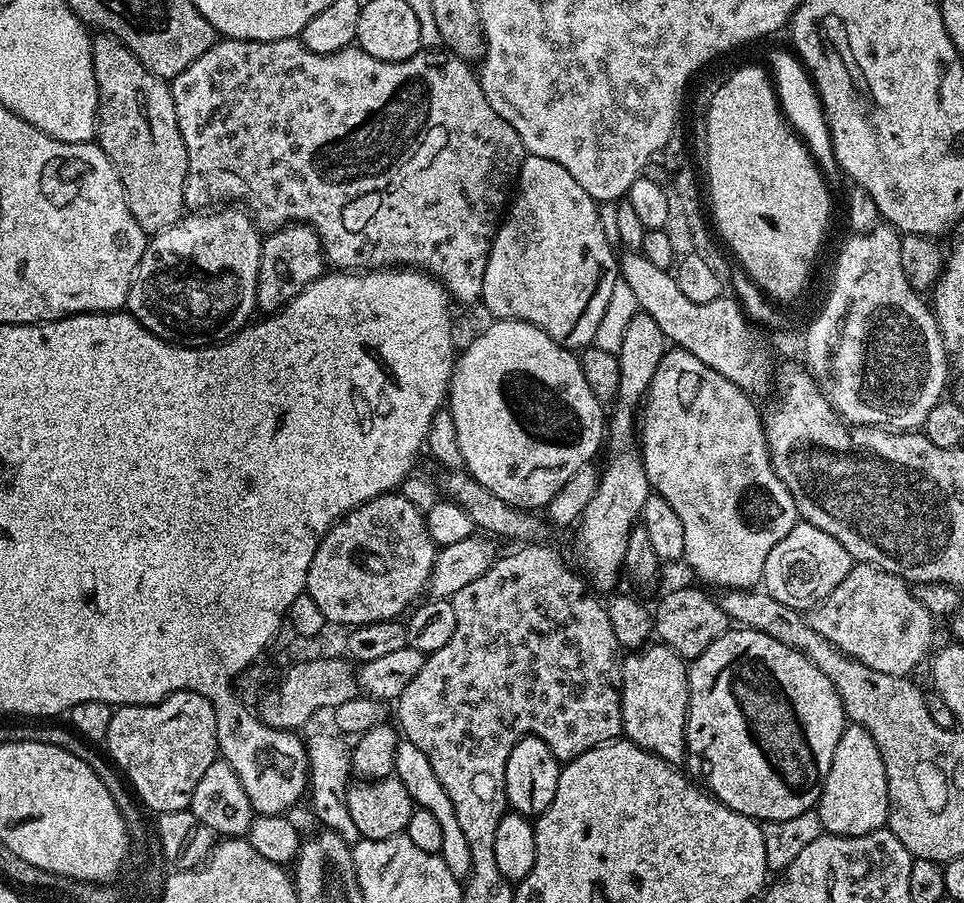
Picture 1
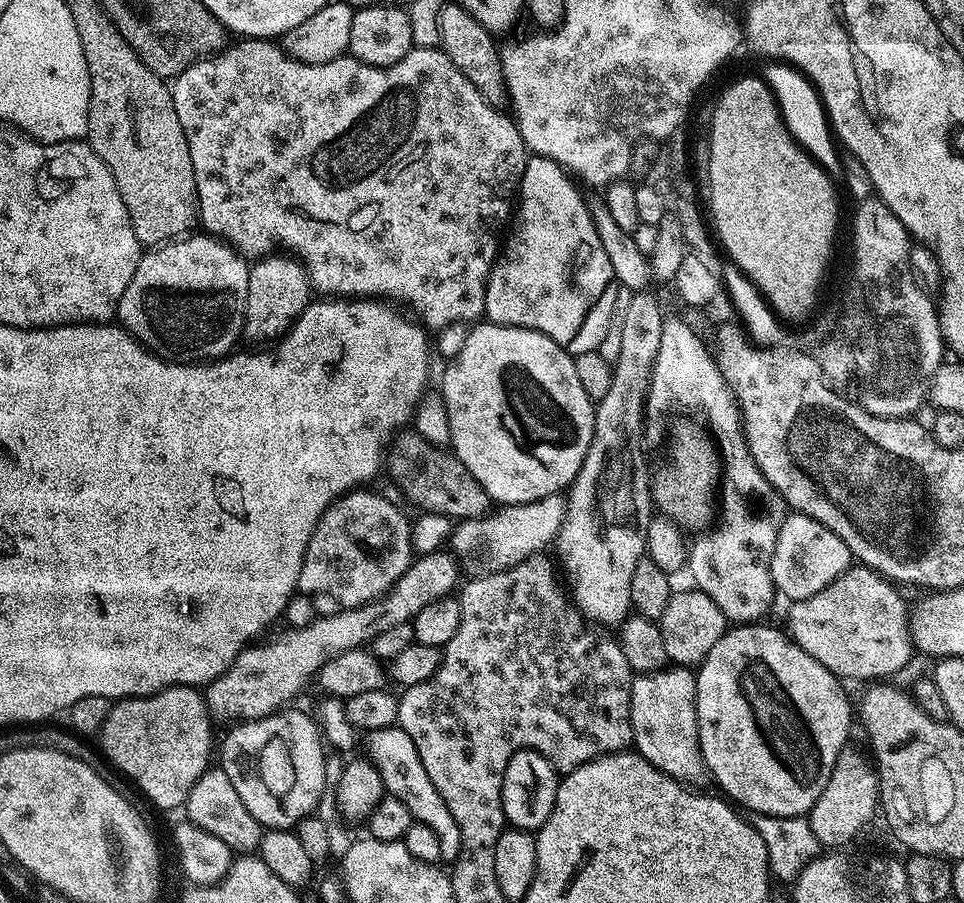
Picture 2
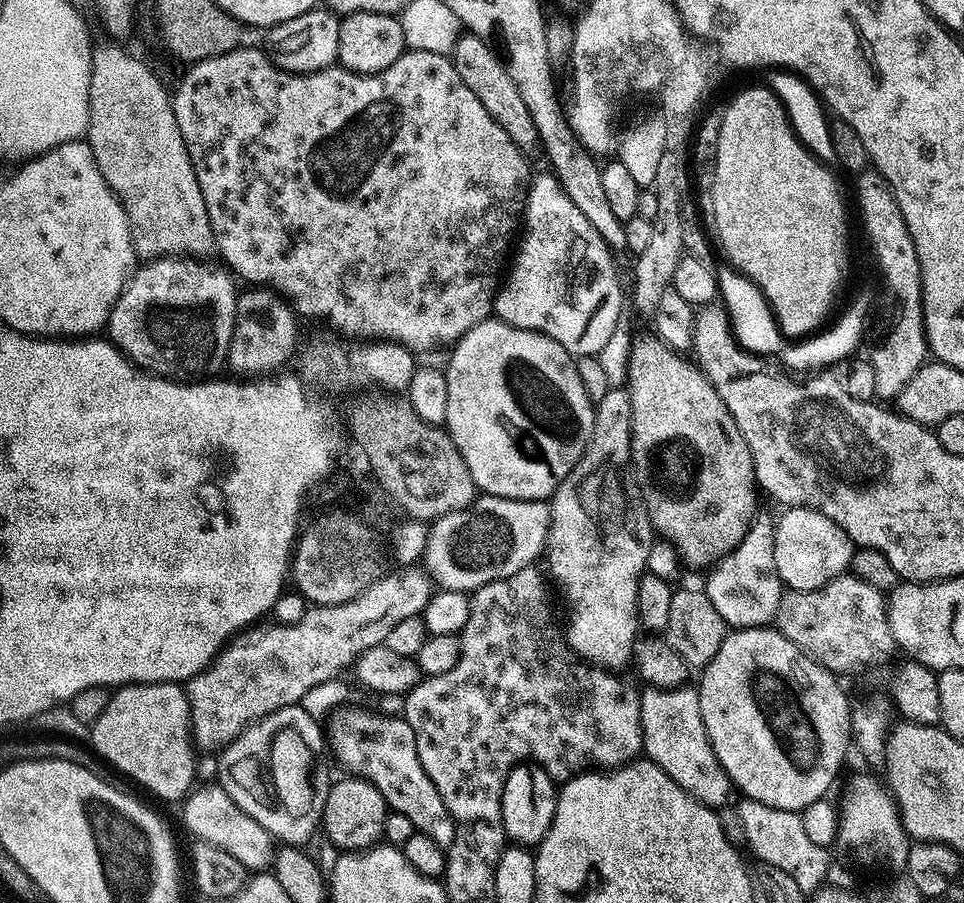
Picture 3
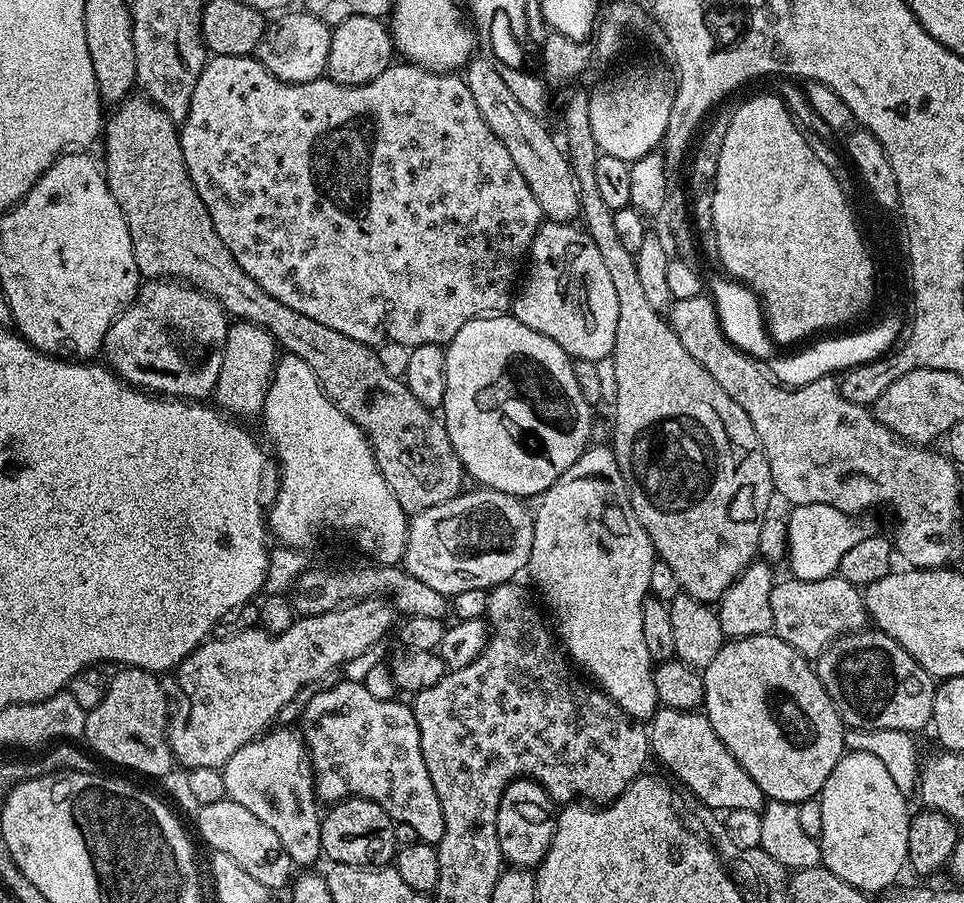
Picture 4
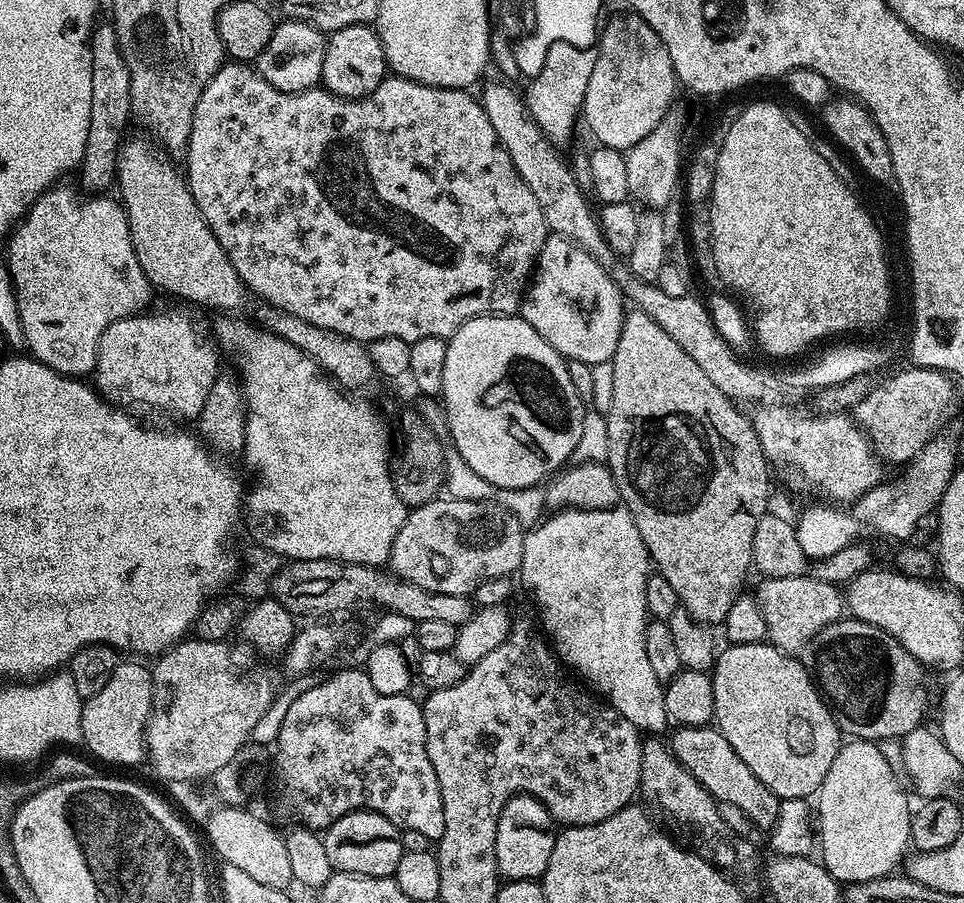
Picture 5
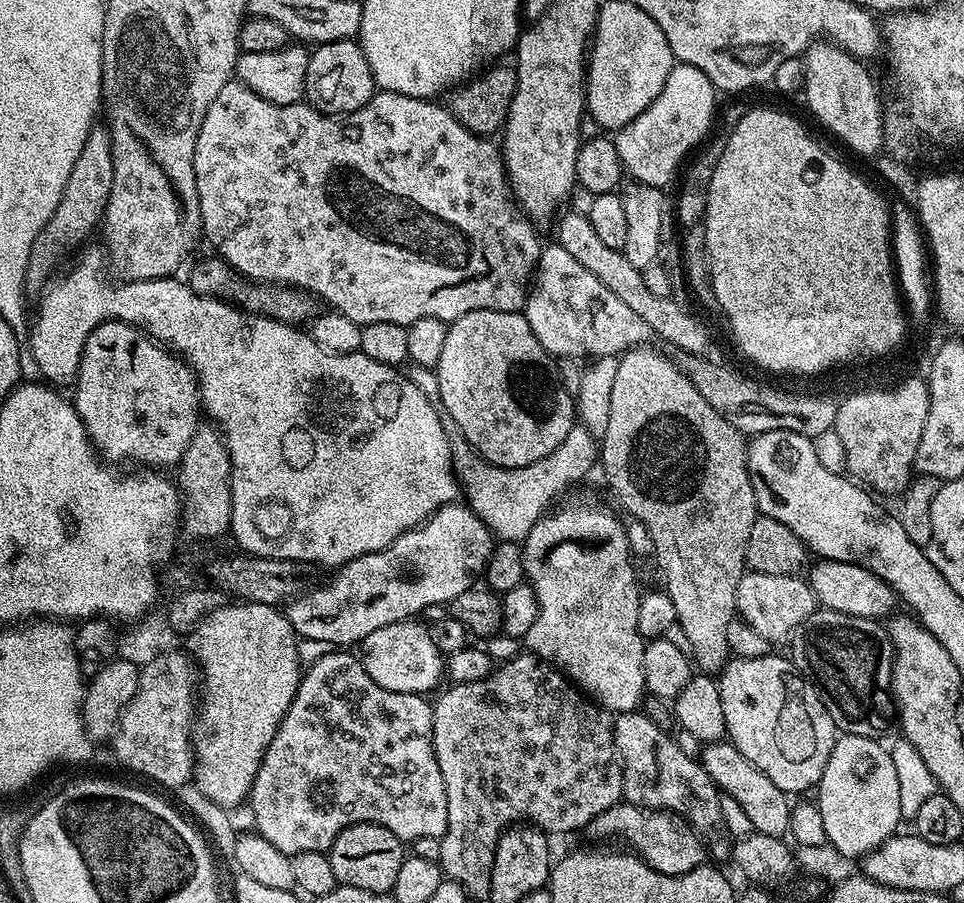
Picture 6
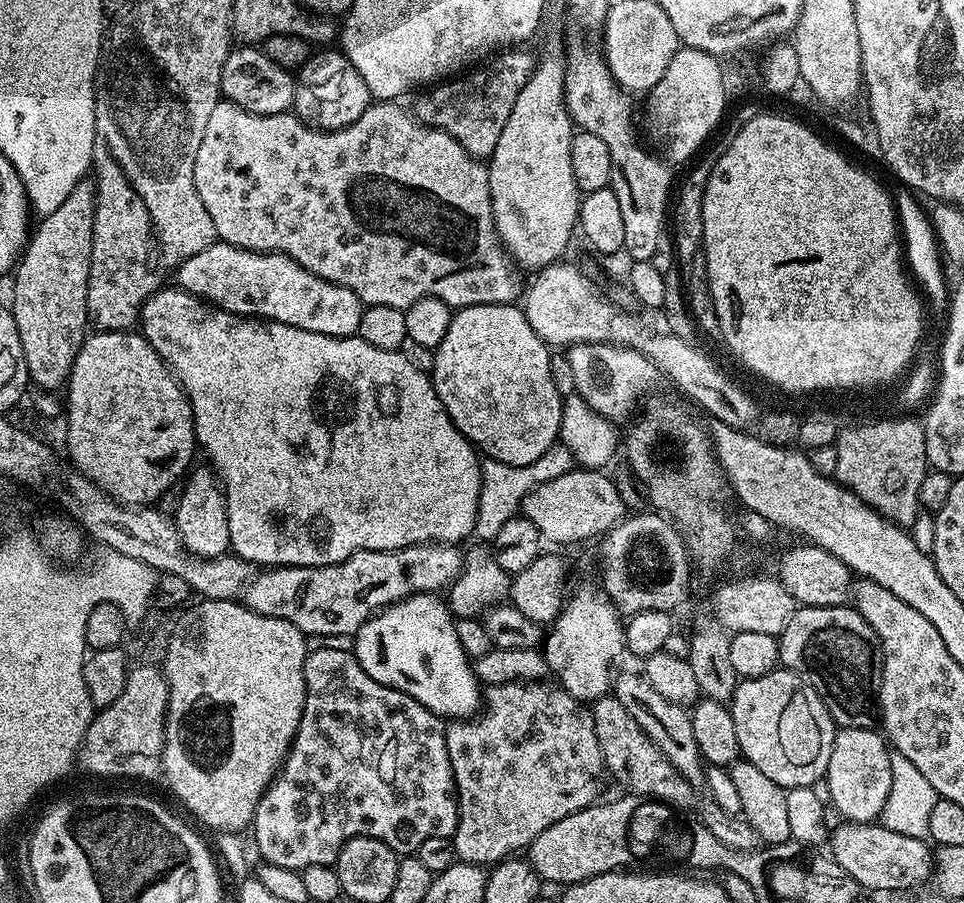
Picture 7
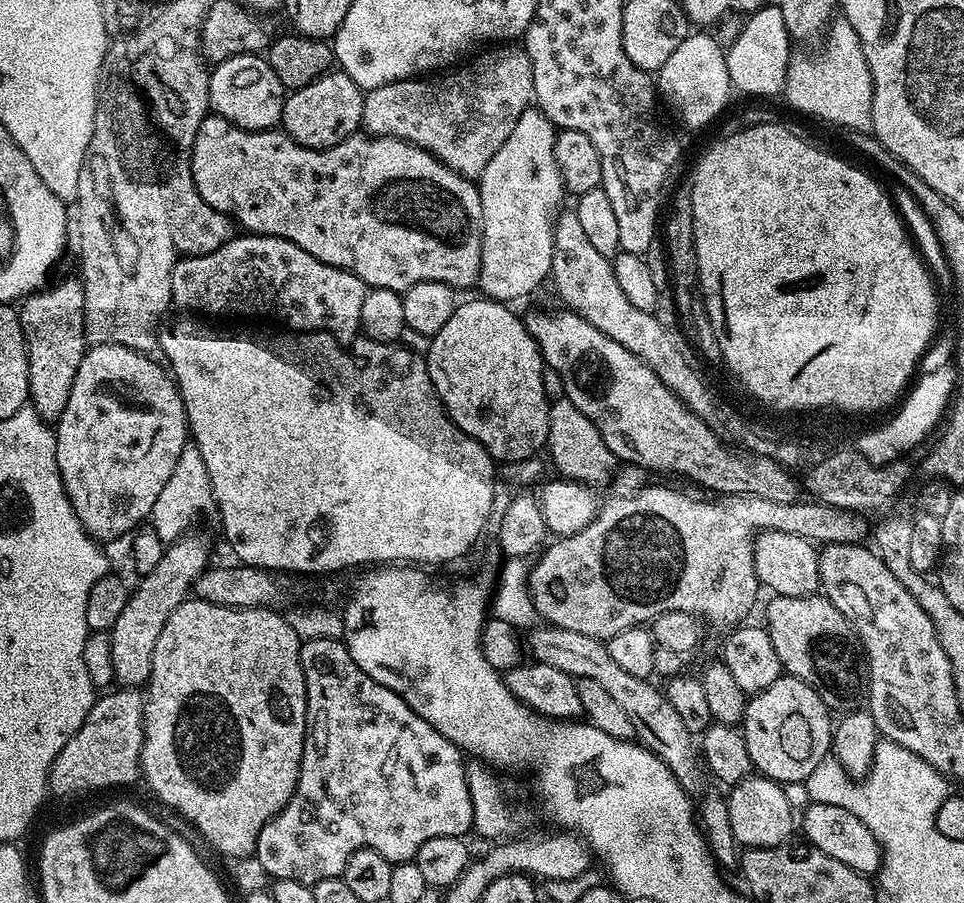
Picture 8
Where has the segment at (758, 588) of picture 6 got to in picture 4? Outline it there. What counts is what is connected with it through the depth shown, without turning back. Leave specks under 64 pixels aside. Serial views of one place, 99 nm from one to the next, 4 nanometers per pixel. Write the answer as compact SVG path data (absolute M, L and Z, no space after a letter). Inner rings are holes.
M837 574L821 580L797 580L787 578L773 583L770 594L770 610L774 614L772 632L785 640L796 652L805 658L815 658L824 651L825 647L843 636L846 632L863 629L869 623L868 611L864 609L864 598L859 587L851 584L843 576Z

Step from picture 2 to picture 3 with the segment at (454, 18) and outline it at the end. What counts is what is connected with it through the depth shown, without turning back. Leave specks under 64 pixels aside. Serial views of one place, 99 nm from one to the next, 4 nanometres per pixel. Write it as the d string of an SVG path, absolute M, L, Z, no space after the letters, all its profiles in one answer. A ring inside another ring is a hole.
M471 34L461 35L460 40L454 46L450 59L452 65L458 70L462 82L474 90L478 102L486 106L490 118L510 134L510 138L522 150L536 148L540 135L534 126L534 118L530 118L530 110L526 110L526 102L522 102L522 94L518 94L518 86L514 86L514 78L510 78L508 65L494 49L488 45L489 41L482 36Z

